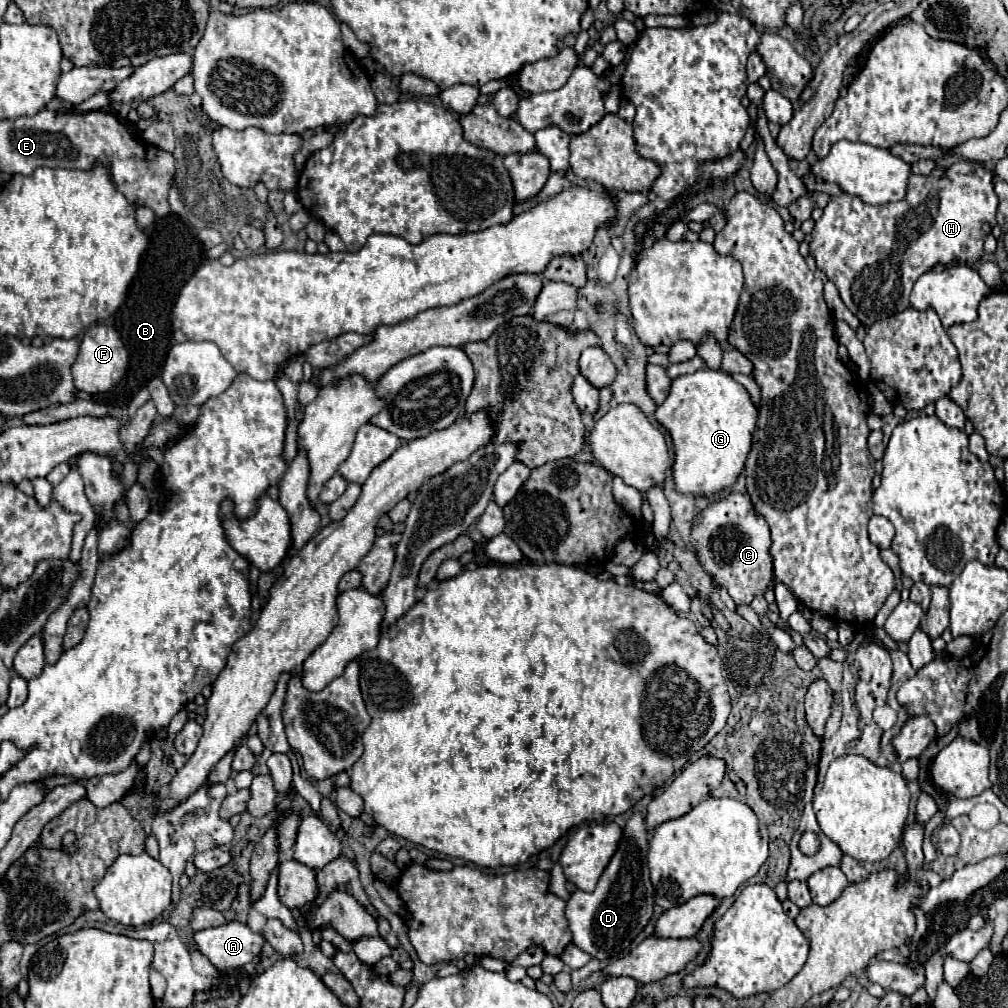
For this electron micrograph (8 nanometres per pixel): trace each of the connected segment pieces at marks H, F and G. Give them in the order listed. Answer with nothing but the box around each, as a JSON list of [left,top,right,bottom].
[[809,161,997,327],[71,325,129,395],[655,369,757,497]]

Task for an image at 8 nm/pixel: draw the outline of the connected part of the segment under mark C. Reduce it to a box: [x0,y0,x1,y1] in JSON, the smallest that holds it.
[691,493,773,603]

